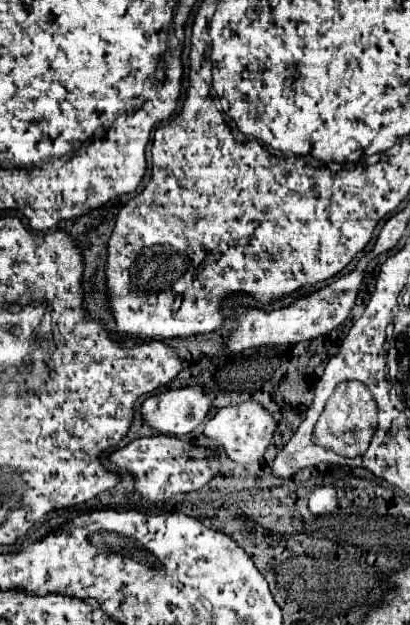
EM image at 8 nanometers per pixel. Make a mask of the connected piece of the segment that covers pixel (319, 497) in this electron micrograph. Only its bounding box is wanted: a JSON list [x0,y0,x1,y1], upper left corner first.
[310,488,338,514]

